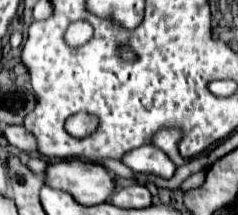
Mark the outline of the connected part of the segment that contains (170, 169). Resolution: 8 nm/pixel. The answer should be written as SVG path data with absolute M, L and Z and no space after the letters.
M146 144L122 156L122 164L126 164L134 174L154 174L170 180L176 172L176 164L156 146Z

